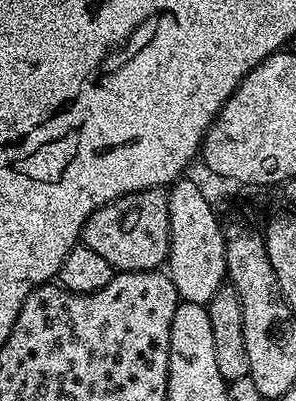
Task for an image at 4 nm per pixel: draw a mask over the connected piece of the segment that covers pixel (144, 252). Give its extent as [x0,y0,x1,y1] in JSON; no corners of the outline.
[83,187,170,272]

